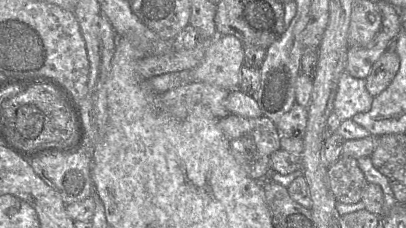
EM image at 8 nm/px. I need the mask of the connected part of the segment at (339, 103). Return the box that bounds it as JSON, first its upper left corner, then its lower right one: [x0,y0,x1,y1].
[333,71,373,121]

